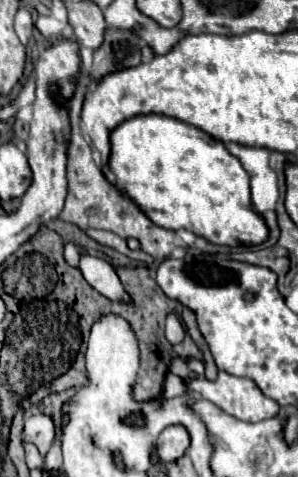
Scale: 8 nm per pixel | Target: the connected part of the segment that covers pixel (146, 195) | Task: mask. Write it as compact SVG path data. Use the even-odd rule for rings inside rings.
M146 114L122 122L112 132L110 144L112 154L108 168L114 172L118 188L126 190L154 224L168 230L186 228L212 244L224 246L256 246L266 242L270 230L264 218L252 208L250 174L244 170L240 160L226 150L222 140L216 140L204 130L182 120L160 114Z

